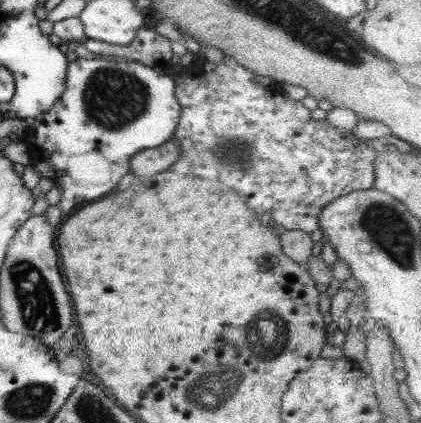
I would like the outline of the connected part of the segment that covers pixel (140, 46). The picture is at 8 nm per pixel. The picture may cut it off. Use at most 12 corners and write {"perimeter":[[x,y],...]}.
{"perimeter":[[145,25],[128,46],[88,39],[96,54],[122,56],[158,69],[173,60],[172,43]]}

